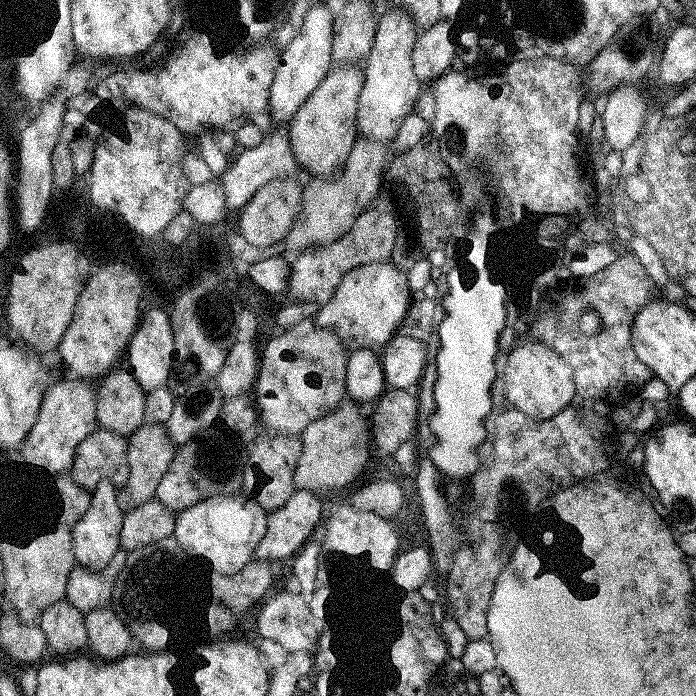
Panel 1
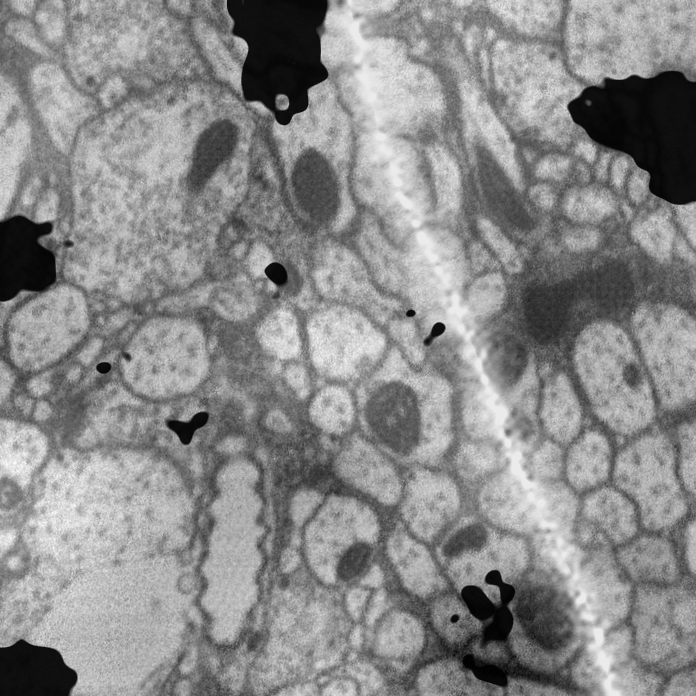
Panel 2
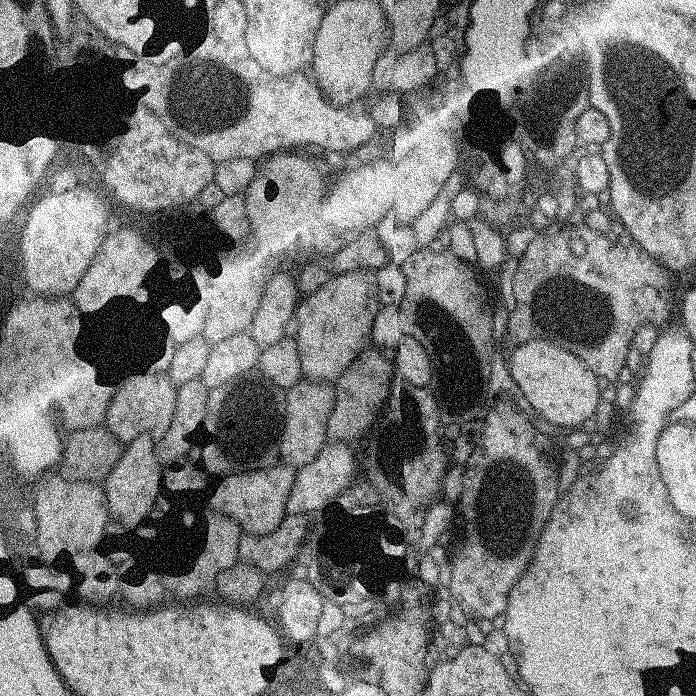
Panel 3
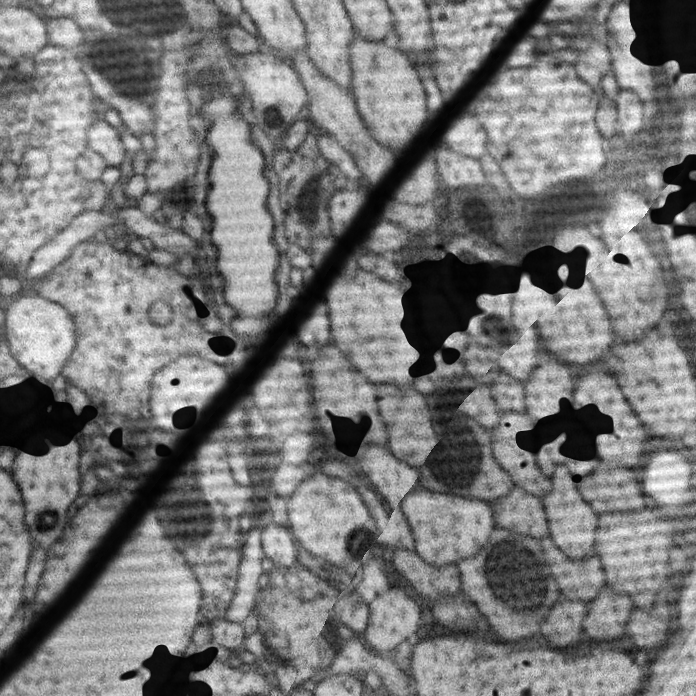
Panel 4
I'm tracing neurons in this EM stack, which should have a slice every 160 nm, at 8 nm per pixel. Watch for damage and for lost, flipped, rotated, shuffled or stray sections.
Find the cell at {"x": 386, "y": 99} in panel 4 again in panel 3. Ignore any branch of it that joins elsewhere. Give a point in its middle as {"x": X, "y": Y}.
{"x": 354, "y": 33}

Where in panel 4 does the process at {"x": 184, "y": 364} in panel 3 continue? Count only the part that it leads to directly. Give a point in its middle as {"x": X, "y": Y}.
{"x": 507, "y": 393}

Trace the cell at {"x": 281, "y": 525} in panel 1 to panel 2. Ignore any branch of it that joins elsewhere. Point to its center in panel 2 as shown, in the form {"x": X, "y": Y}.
{"x": 417, "y": 574}

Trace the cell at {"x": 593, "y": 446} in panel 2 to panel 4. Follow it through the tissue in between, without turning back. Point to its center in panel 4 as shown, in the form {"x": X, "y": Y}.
{"x": 546, "y": 394}

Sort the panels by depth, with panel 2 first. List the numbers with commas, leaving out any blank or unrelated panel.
2, 1, 4, 3

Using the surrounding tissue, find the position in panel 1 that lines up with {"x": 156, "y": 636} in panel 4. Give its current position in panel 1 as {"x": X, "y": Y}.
{"x": 532, "y": 664}

